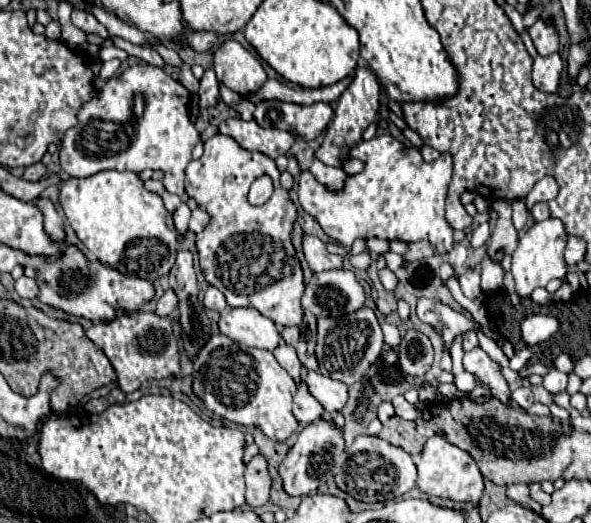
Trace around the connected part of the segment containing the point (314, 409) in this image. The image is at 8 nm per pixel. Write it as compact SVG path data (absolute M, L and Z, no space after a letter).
M302 366L301 384L297 386L297 394L293 398L293 416L297 418L297 422L303 422L303 424L311 424L323 416L323 406L311 396L311 392L305 384L307 374L308 370Z

